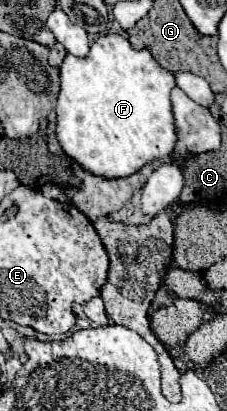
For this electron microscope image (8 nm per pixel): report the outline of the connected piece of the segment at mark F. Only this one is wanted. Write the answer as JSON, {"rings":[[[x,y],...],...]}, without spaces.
{"rings":[[[100,35],[90,47],[86,57],[66,55],[60,65],[60,95],[56,103],[56,137],[74,161],[78,161],[90,173],[116,179],[128,177],[142,169],[146,163],[166,159],[172,155],[176,133],[170,105],[170,91],[176,87],[176,77],[160,69],[150,49],[134,49],[124,35]]]}

